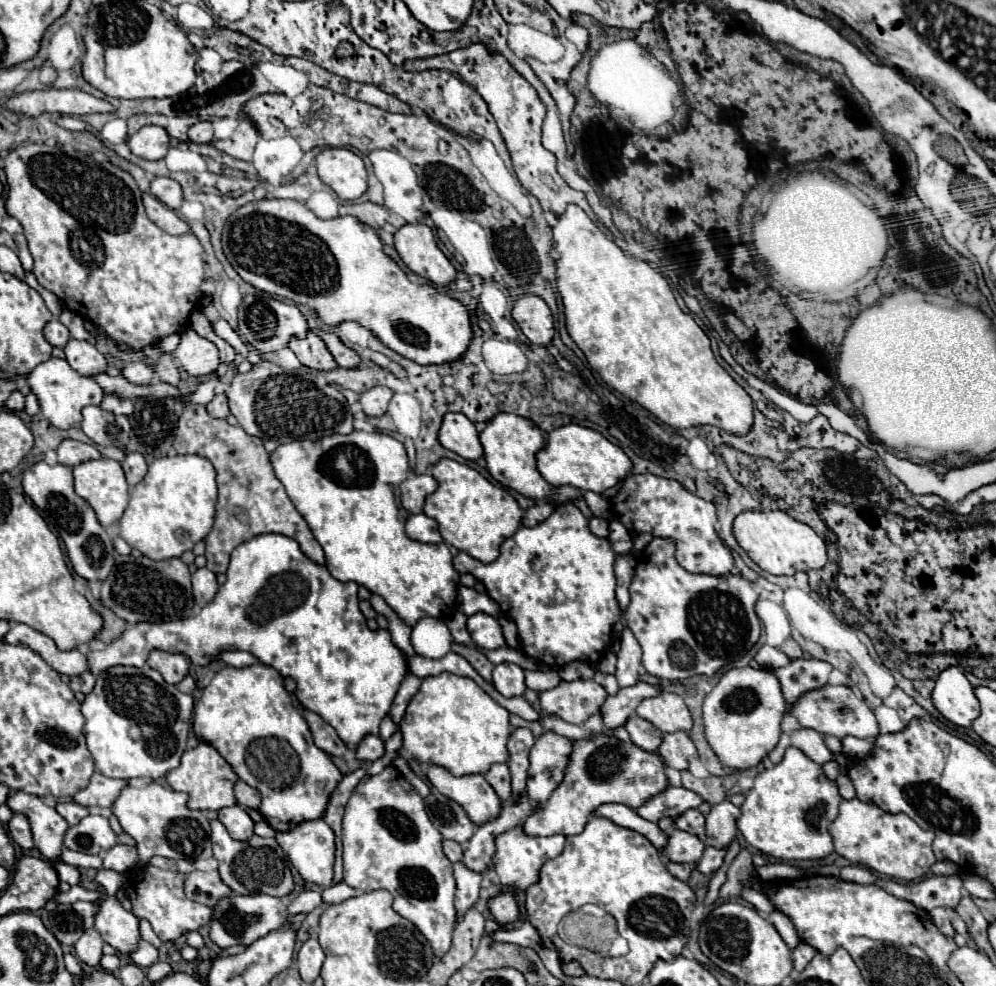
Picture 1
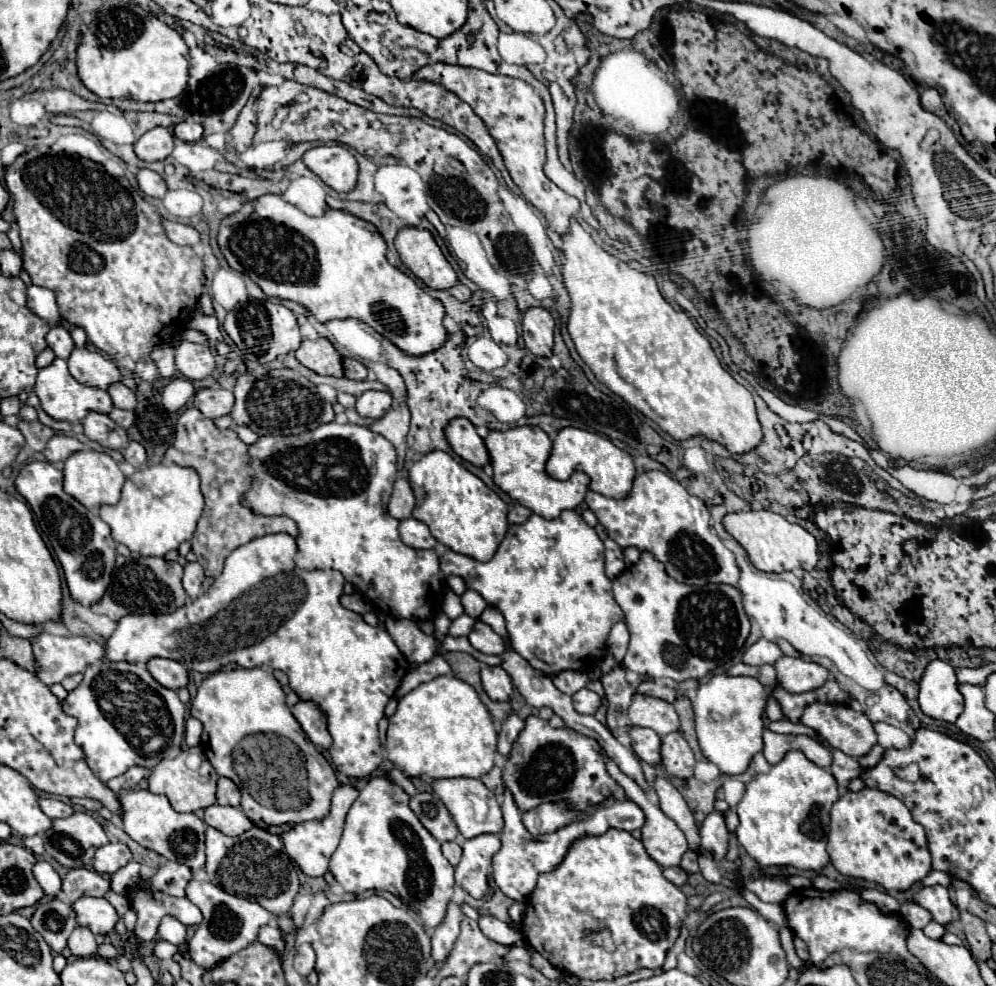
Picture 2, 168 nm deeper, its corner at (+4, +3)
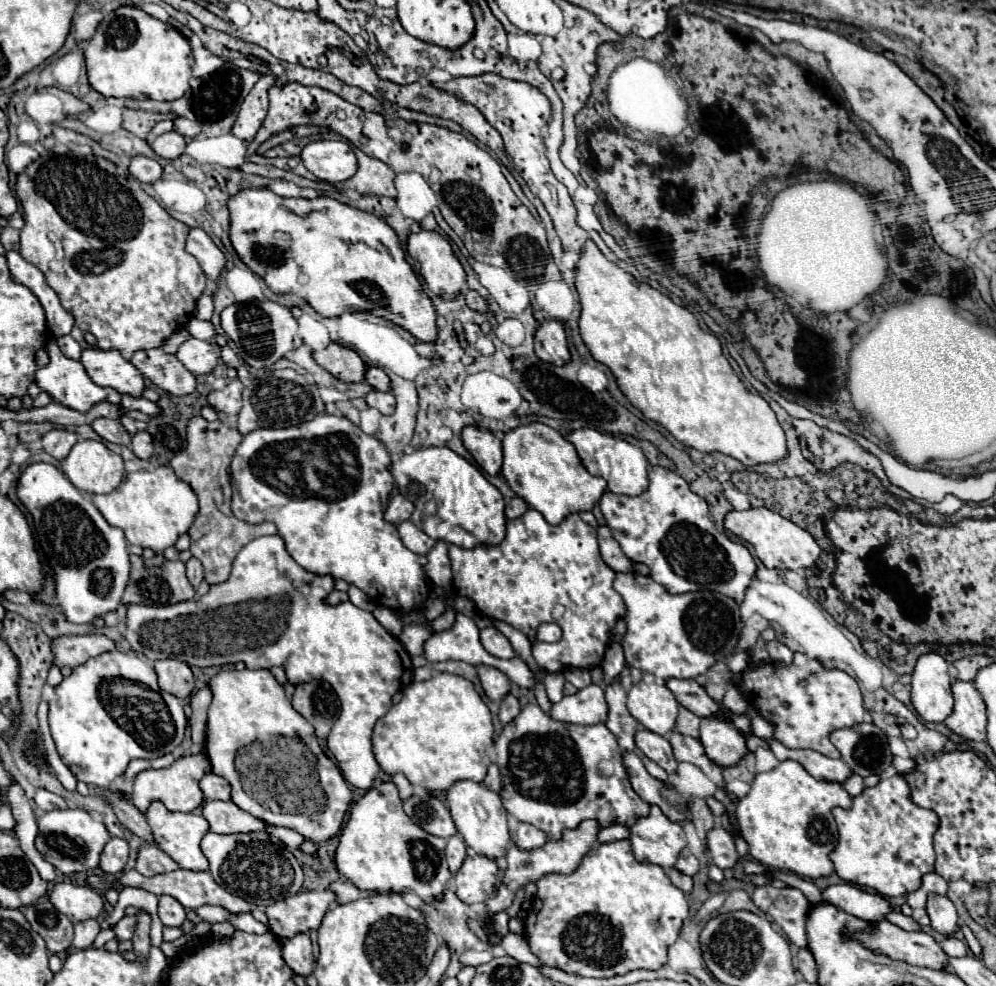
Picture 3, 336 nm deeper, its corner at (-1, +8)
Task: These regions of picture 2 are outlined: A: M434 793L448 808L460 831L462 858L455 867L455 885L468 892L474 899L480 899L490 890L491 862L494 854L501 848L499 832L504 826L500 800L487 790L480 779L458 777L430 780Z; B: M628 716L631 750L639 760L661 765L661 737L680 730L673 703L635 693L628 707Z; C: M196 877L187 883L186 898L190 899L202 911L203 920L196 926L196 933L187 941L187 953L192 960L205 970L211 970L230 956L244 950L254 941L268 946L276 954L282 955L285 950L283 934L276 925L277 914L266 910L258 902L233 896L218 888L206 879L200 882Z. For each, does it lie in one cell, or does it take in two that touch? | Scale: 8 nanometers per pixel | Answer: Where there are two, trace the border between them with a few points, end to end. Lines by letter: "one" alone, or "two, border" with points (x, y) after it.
A: two, border (498, 833), (484, 832), (462, 839)
B: two, border (631, 727), (634, 725), (649, 727), (660, 737)
C: two, border (275, 924), (263, 925), (258, 930), (257, 940)

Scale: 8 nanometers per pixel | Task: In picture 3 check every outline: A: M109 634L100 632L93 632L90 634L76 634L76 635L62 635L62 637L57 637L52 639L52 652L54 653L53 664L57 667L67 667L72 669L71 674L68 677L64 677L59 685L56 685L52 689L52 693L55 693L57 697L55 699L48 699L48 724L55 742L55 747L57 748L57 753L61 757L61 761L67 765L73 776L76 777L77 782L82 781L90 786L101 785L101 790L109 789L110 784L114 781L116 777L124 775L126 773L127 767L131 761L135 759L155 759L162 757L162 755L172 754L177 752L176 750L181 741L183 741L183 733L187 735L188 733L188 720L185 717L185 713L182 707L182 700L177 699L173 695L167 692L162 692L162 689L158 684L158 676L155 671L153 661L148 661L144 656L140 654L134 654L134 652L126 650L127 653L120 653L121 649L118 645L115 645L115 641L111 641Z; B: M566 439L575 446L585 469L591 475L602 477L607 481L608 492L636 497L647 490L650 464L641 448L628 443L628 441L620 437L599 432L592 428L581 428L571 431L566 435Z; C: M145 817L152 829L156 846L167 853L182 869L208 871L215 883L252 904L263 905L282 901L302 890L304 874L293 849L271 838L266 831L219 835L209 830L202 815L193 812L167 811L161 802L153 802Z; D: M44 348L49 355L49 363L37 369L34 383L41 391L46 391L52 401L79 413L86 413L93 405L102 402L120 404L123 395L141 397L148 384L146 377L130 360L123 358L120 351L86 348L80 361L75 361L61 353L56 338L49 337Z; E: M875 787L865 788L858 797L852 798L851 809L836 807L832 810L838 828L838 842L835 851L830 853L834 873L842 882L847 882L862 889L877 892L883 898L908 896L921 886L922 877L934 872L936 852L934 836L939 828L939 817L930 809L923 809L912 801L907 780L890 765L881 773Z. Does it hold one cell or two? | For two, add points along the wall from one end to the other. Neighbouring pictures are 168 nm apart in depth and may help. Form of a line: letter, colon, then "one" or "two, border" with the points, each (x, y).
A: two, border (118, 648), (92, 656), (72, 670)
B: one
C: two, border (209, 830), (202, 837), (199, 844), (200, 850), (208, 862), (208, 870)
D: two, border (79, 362), (82, 364), (86, 374), (94, 382), (102, 386), (112, 387), (121, 396)
E: one

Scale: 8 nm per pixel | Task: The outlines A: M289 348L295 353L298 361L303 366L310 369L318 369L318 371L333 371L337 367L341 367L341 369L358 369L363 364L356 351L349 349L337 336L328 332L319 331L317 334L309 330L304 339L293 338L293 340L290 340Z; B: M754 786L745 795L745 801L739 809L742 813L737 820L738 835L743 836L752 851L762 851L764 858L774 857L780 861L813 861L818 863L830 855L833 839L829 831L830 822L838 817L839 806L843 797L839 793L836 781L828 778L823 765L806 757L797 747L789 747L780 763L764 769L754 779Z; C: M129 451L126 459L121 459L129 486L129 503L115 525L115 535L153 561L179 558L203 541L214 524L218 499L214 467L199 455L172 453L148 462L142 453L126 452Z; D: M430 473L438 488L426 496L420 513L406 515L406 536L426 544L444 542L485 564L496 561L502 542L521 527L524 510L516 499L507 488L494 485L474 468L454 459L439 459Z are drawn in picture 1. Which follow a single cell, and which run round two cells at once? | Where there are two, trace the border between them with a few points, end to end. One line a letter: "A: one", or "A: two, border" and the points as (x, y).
A: two, border (318, 333), (328, 350), (338, 366)
B: one
C: two, border (149, 462), (142, 478), (129, 488)
D: two, border (421, 512), (436, 521), (437, 531), (443, 541)

